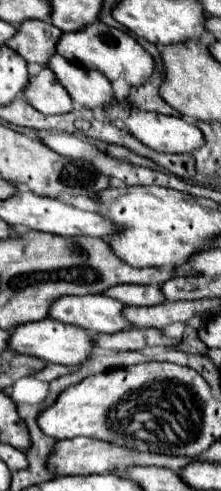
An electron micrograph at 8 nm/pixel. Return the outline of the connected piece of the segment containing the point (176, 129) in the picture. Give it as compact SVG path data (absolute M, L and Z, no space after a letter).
M123 100L123 108L105 108L103 112L109 118L119 116L125 122L125 128L135 138L139 138L145 146L149 146L149 148L153 148L157 152L163 152L163 154L191 154L191 152L199 150L205 144L205 138L203 138L203 134L201 134L201 130L197 126L191 126L185 120L175 118L175 116L163 116L163 114L155 114L155 112L133 110L125 100Z

